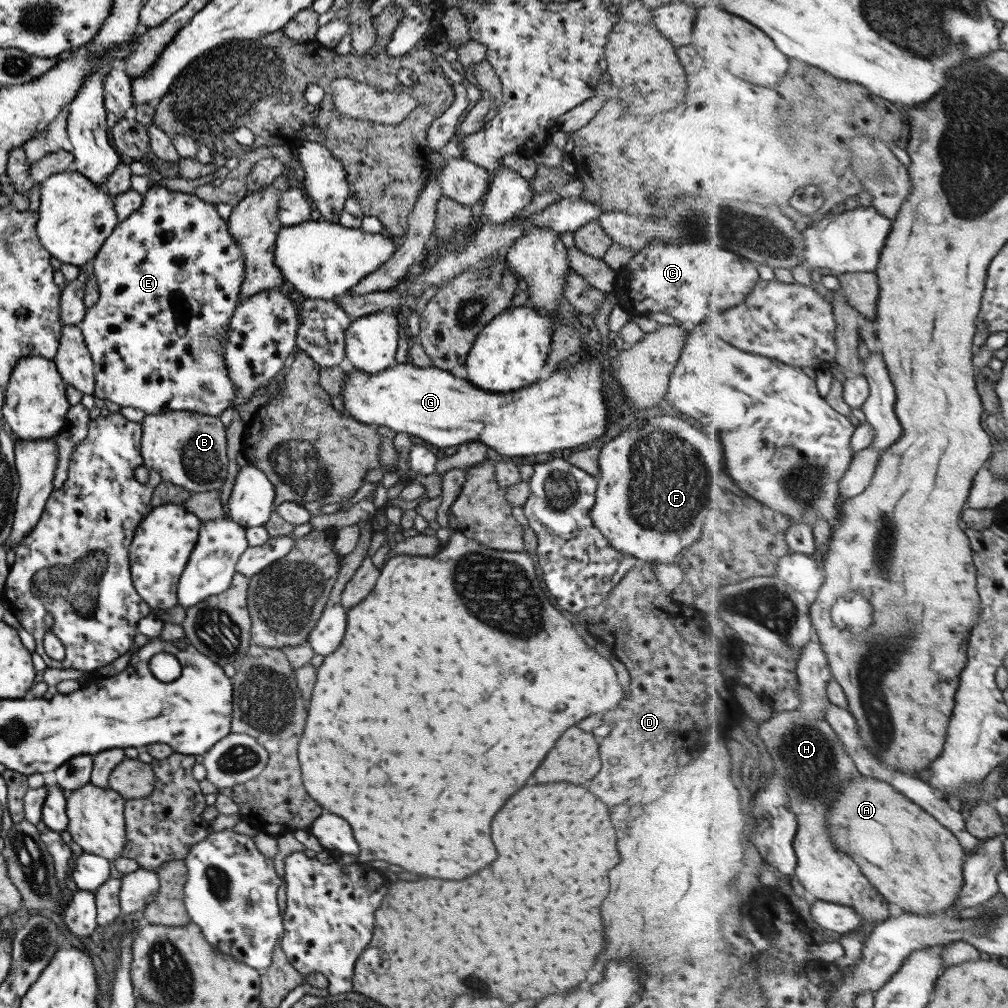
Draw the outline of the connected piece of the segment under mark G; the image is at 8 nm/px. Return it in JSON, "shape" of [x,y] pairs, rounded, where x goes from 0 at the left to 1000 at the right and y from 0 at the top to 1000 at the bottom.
{"shape":[[[571,356],[567,363],[552,365],[542,377],[501,390],[478,387],[462,376],[430,362],[414,364],[410,360],[401,359],[371,371],[354,366],[345,369],[338,391],[345,411],[355,419],[383,422],[393,430],[403,429],[415,433],[435,444],[454,442],[468,437],[478,438],[500,452],[528,452],[560,444],[582,443],[593,437],[601,429],[604,417],[599,390],[601,383],[603,379],[599,377],[599,367],[591,356],[577,359]]]}

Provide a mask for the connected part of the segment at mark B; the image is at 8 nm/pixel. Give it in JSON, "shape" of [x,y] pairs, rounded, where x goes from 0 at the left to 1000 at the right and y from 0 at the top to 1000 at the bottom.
{"shape":[[[171,408],[144,412],[140,419],[139,448],[142,462],[153,466],[161,476],[191,489],[217,486],[226,470],[224,464],[224,425],[217,414],[194,408]]]}

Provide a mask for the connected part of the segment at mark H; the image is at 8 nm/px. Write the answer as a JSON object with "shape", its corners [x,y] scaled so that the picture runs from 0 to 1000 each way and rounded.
{"shape":[[[781,705],[770,708],[766,713],[759,715],[752,724],[753,731],[758,735],[763,747],[766,749],[770,768],[774,767],[780,774],[785,790],[785,800],[788,808],[792,810],[793,824],[789,835],[791,846],[793,849],[793,858],[791,861],[791,869],[793,874],[800,881],[802,888],[806,893],[813,892],[821,895],[843,898],[848,901],[853,908],[858,909],[858,915],[850,921],[850,924],[838,926],[833,935],[839,942],[836,950],[832,951],[829,956],[835,962],[836,966],[846,959],[846,956],[853,955],[858,951],[858,937],[862,933],[863,927],[856,924],[858,916],[867,917],[868,913],[874,915],[883,912],[883,894],[872,883],[871,880],[858,868],[854,857],[851,857],[847,850],[843,849],[832,842],[826,836],[825,825],[822,822],[823,806],[827,802],[826,798],[834,789],[833,778],[843,776],[845,766],[849,768],[849,758],[846,750],[843,750],[842,744],[839,743],[839,736],[835,735],[830,724],[822,717],[820,713],[815,712],[810,716],[806,716],[796,709],[794,705]]]}

